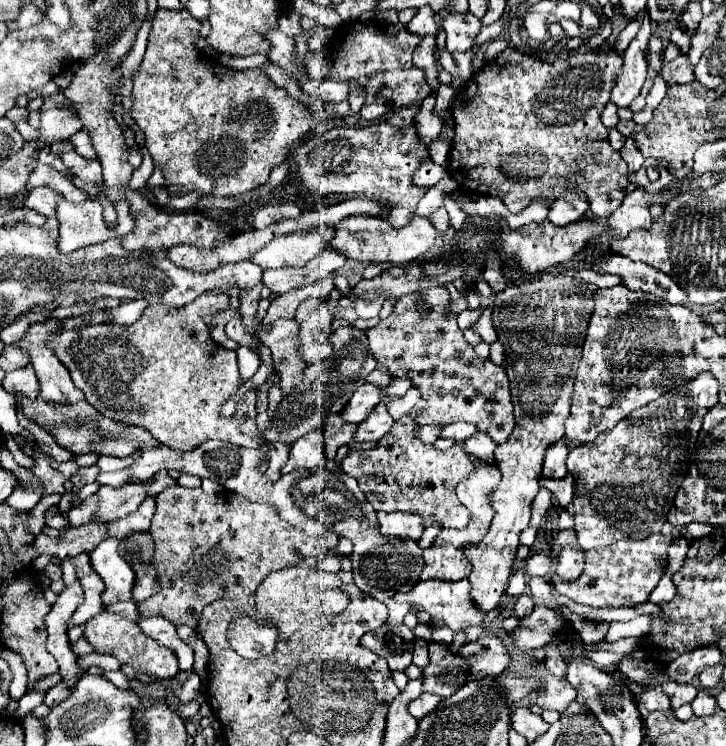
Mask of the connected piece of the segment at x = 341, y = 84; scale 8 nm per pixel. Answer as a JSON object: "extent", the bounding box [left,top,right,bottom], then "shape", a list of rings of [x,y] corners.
{"extent":[301,79,349,103],"shape":[[[309,79],[307,83],[303,83],[301,91],[311,97],[323,99],[323,103],[339,103],[343,99],[349,99],[349,87],[346,81]]]}

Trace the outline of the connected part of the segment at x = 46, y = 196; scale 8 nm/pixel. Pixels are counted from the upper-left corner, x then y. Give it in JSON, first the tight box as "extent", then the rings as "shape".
{"extent":[25,187,61,215],"shape":[[[37,187],[27,195],[25,207],[33,209],[33,211],[37,211],[41,215],[53,215],[55,213],[55,205],[57,205],[59,199],[61,199],[61,195],[57,191],[53,191],[51,187]]]}

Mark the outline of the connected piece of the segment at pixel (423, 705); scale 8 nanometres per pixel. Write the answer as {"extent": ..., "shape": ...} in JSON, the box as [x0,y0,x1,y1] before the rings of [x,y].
{"extent":[409,693,441,719],"shape":[[[423,693],[419,699],[413,699],[413,703],[409,703],[409,713],[411,713],[415,719],[423,719],[427,713],[431,713],[431,711],[437,707],[439,701],[441,701],[441,697]]]}

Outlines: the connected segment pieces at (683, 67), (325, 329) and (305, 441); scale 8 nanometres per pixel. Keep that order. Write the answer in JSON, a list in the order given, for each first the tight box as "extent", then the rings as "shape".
[{"extent":[659,57,695,85],"shape":[[[677,57],[673,61],[663,63],[663,69],[659,73],[659,77],[667,83],[667,85],[675,85],[675,83],[689,83],[695,79],[693,75],[693,67],[689,65],[687,57]]]},{"extent":[297,301,333,365],"shape":[[[319,301],[313,315],[301,323],[297,355],[305,365],[313,365],[331,355],[331,345],[327,337],[331,335],[333,315],[327,301]]]},{"extent":[281,429,327,475],"shape":[[[315,429],[291,445],[289,459],[283,465],[281,473],[287,475],[297,469],[315,471],[324,469],[326,463],[327,457],[325,457],[325,449],[323,449],[323,429]]]}]

